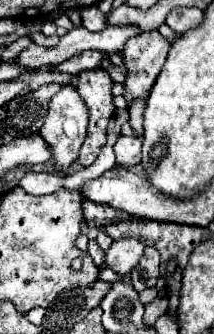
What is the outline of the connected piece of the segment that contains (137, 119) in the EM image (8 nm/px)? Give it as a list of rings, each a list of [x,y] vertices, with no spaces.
[[[139,98],[139,100],[135,100],[133,104],[129,108],[130,120],[129,124],[133,126],[133,132],[135,132],[135,136],[143,136],[143,110],[144,110],[144,102]]]

